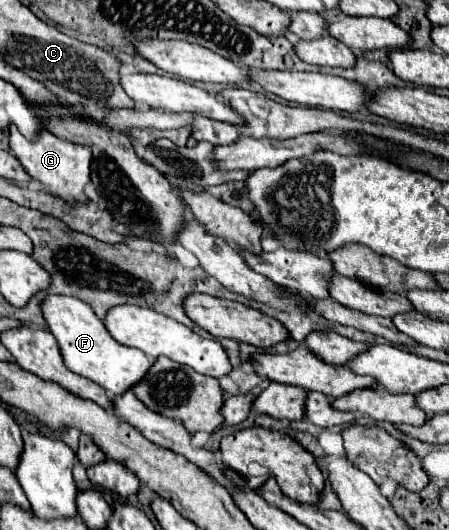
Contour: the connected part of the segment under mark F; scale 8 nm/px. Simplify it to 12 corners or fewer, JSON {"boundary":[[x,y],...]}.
{"boundary":[[82,300],[42,312],[72,372],[120,396],[152,358],[118,344]]}

